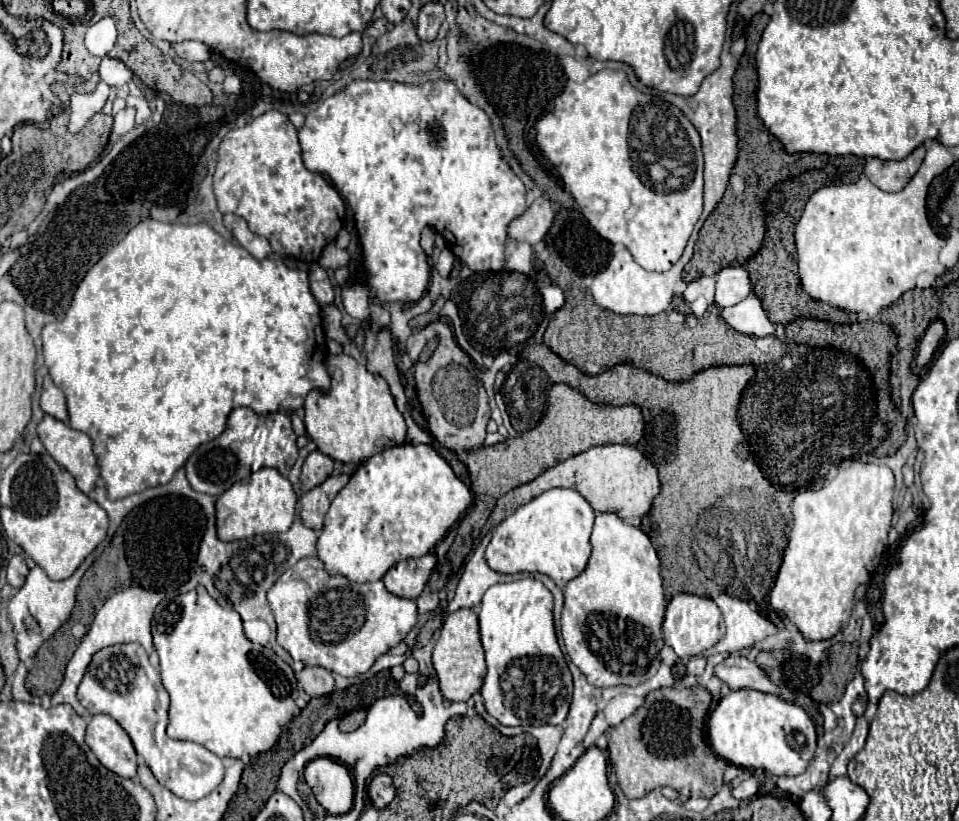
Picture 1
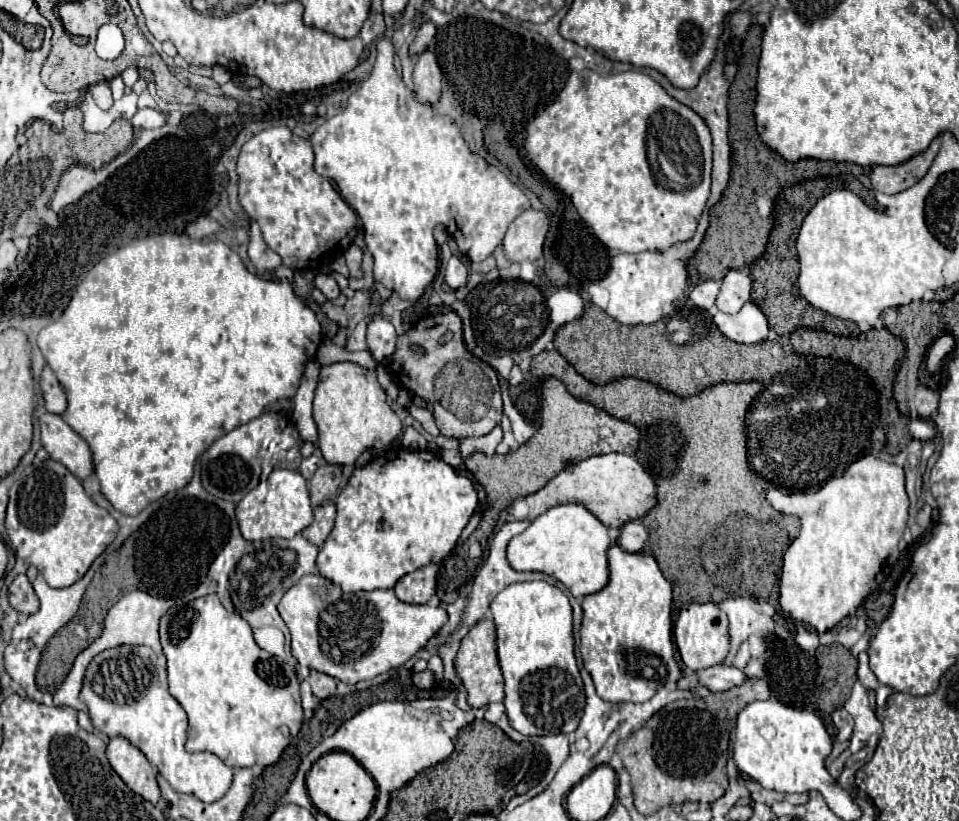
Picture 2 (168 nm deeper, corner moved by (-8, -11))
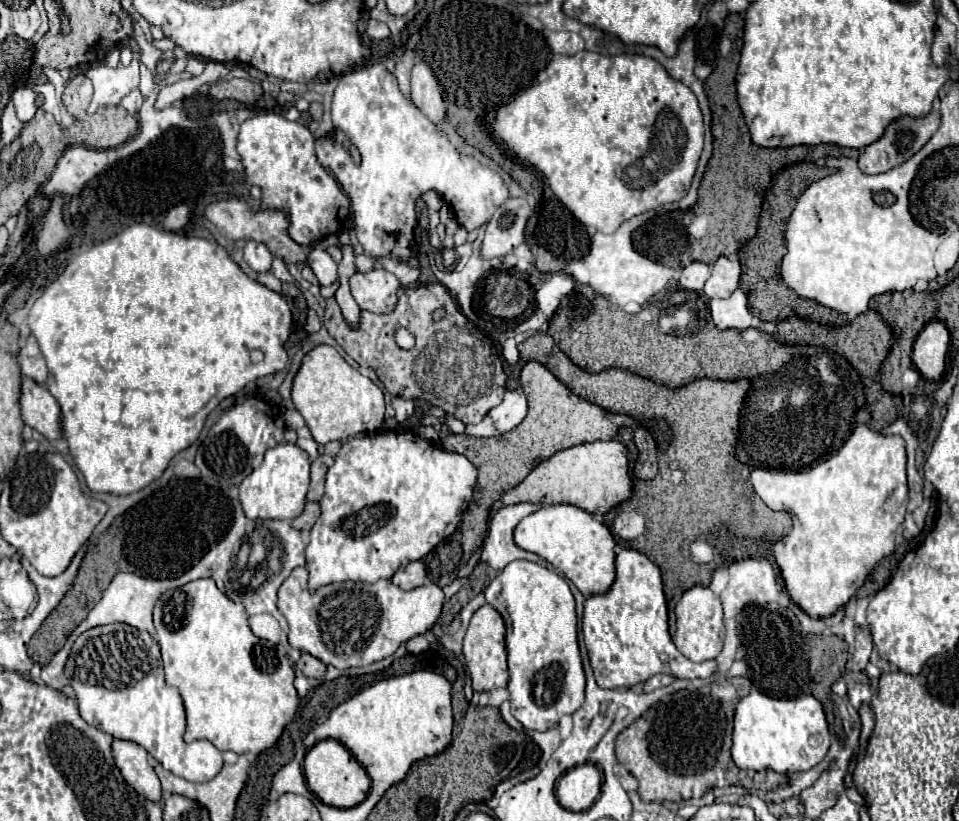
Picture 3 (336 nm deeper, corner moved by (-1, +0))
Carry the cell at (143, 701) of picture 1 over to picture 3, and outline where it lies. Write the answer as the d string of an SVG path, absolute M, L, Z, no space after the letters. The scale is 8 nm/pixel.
M127 624L97 626L97 628L91 628L91 630L83 632L83 634L75 640L75 644L73 644L71 656L69 656L67 664L65 664L65 676L67 676L69 684L73 686L73 690L75 690L75 694L77 694L79 712L81 712L81 716L83 716L83 720L85 720L87 724L105 730L105 732L111 734L113 738L123 738L123 740L129 738L129 740L137 742L137 744L143 746L165 770L169 770L169 772L173 772L175 776L181 776L181 778L185 778L185 780L189 780L189 782L209 782L211 778L215 778L215 776L221 772L221 768L223 768L223 752L217 750L209 740L197 740L197 742L191 742L191 744L183 742L183 730L185 730L185 726L183 726L183 724L185 724L183 700L181 700L181 696L179 696L179 692L177 692L175 688L171 688L171 686L165 684L165 678L163 678L163 664L161 664L161 654L159 654L159 644L157 644L147 632L141 632L141 630L137 630L137 628L133 628L133 626L127 626Z

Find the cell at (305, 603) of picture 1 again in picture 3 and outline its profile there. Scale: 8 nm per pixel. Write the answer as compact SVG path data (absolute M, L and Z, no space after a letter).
M295 568L295 572L291 572L291 576L279 588L277 604L279 604L279 612L289 622L289 644L339 670L353 666L367 666L391 656L399 648L399 644L427 632L437 622L445 600L441 588L435 584L405 592L399 586L395 586L391 580L377 580L373 584L357 584L357 582L327 584L317 588L315 592L309 592L307 574L309 574L307 568Z

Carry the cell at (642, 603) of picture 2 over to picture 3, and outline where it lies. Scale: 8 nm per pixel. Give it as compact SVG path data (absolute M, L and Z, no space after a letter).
M621 548L615 558L615 582L605 594L593 594L583 604L583 640L587 646L589 662L595 672L595 680L601 688L631 688L639 682L647 682L651 676L665 672L675 678L709 678L717 672L717 660L691 662L673 644L667 624L667 602L663 594L661 570L643 552L633 548Z

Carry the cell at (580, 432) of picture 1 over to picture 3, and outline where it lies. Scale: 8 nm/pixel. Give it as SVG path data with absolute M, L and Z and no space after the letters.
M527 362L521 370L521 386L527 394L529 414L525 420L513 428L511 432L497 436L497 438L471 438L467 434L447 434L441 440L441 446L447 452L459 452L473 462L479 472L477 490L473 496L473 504L469 504L469 512L463 514L459 526L459 542L463 544L465 558L469 558L481 544L487 534L487 520L489 510L495 500L499 500L507 490L521 484L527 474L537 466L537 462L551 458L555 452L597 440L613 440L621 426L639 424L633 417L623 414L613 414L597 404L571 394L571 390L559 382L543 364Z

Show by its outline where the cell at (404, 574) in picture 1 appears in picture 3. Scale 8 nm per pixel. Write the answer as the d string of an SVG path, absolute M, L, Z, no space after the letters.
M421 560L417 562L411 562L403 568L399 568L395 574L393 574L393 582L403 588L403 590L413 590L413 588L419 588L425 584L425 578L427 578L427 572L425 572L425 564Z

